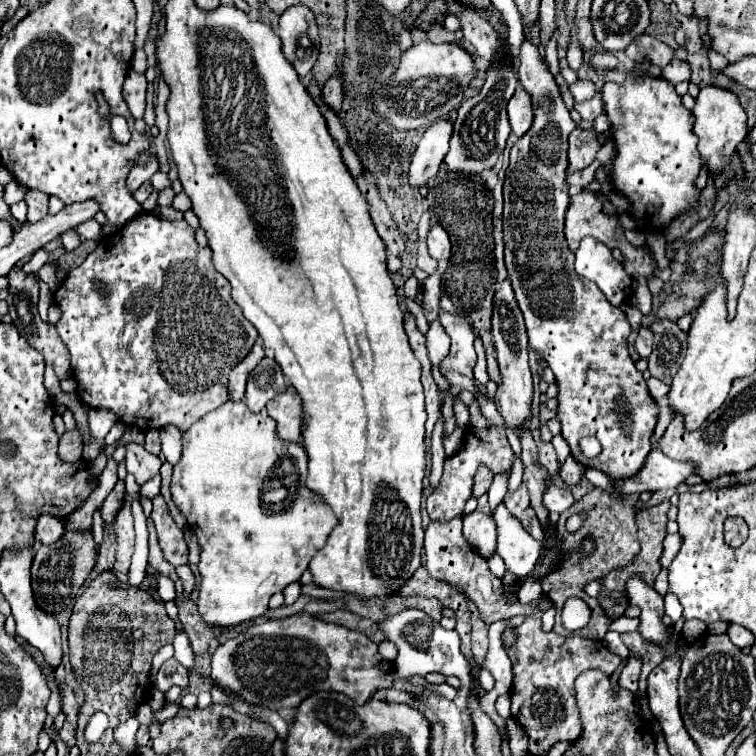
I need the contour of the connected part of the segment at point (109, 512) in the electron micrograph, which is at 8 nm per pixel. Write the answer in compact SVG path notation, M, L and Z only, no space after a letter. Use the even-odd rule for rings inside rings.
M118 480L112 491L108 494L101 507L102 518L106 524L112 524L114 520L114 512L118 512L118 508L122 506L122 500L120 492L125 492L124 481Z

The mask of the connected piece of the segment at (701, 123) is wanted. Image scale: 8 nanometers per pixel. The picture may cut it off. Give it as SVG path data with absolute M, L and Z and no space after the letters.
M708 84L700 90L698 98L696 98L696 106L694 106L694 134L698 136L698 150L702 154L702 160L708 164L710 174L718 176L722 172L722 168L726 166L726 162L730 160L730 156L736 152L738 142L746 136L748 126L746 126L746 112L738 100L738 96L734 96L734 92Z

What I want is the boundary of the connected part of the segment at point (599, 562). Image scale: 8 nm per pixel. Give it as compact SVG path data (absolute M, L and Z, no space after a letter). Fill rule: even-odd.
M594 488L590 494L586 494L582 500L574 502L570 510L562 512L560 514L560 520L558 520L558 528L556 528L556 538L558 538L558 564L554 564L550 568L550 572L542 578L542 590L544 590L544 596L552 600L552 604L556 606L558 614L556 614L556 624L554 624L554 632L556 634L564 634L564 628L562 628L562 622L560 622L560 612L562 612L562 606L564 606L564 600L570 598L570 596L580 596L582 600L588 602L588 606L592 608L592 618L588 622L586 628L582 628L580 634L582 638L590 638L590 640L602 640L606 630L610 628L612 624L612 618L604 612L604 608L600 606L598 600L590 598L584 594L584 586L592 580L602 580L608 572L616 570L616 568L624 568L624 566L630 566L632 560L636 558L636 554L640 552L640 544L638 544L638 536L636 536L636 524L634 524L634 504L638 500L638 494L630 494L630 496L624 496L624 500L616 500L612 496L608 496L602 488ZM574 512L586 512L586 520L584 520L584 526L570 534L566 532L564 528L564 522L570 514ZM586 536L592 536L596 540L596 552L594 556L582 560L578 558L578 554L574 552L574 558L566 558L566 552L576 550L576 544L578 540L586 538Z

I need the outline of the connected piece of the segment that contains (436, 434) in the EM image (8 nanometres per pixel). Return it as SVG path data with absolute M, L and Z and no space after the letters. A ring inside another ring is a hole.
M441 416L440 420L435 424L433 435L431 436L431 471L429 475L429 482L431 485L437 487L443 474L444 462L447 458L445 449L442 443L444 419Z

